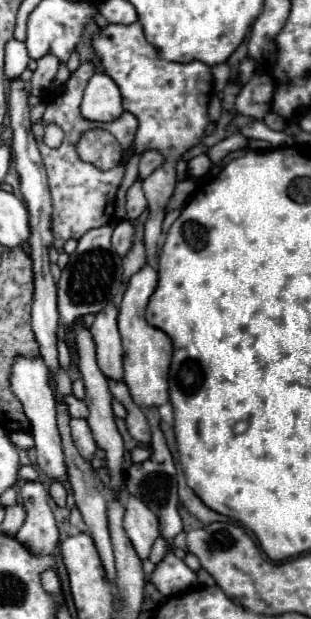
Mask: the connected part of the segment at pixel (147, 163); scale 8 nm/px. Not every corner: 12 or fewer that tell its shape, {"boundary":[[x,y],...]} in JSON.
{"boundary":[[156,149],[144,151],[140,179],[162,167],[166,157]]}

